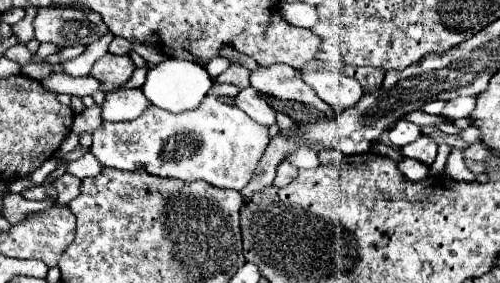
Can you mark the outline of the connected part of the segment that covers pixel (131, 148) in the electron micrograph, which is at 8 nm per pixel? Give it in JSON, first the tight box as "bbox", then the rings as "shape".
{"bbox":[91,95,269,189],"shape":[[[207,95],[199,109],[167,113],[151,105],[141,117],[125,123],[107,123],[93,133],[91,153],[105,165],[121,171],[145,169],[151,175],[197,181],[203,179],[215,187],[243,189],[253,177],[265,147],[269,129],[253,121],[237,105],[227,105],[219,97]]]}

